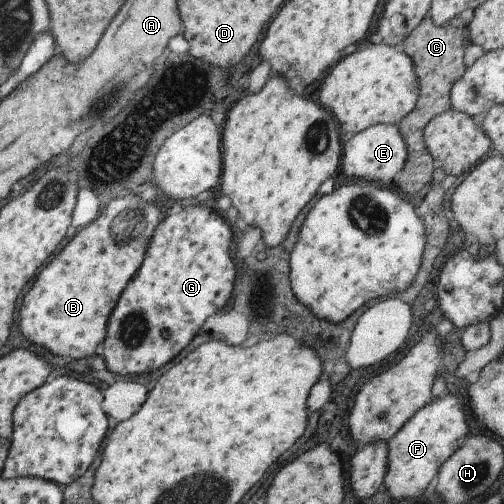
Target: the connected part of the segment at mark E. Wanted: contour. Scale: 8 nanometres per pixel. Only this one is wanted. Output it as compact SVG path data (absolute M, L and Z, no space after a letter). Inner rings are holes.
M375 124L343 139L339 171L347 178L371 180L390 187L394 177L403 169L407 150L397 125Z

